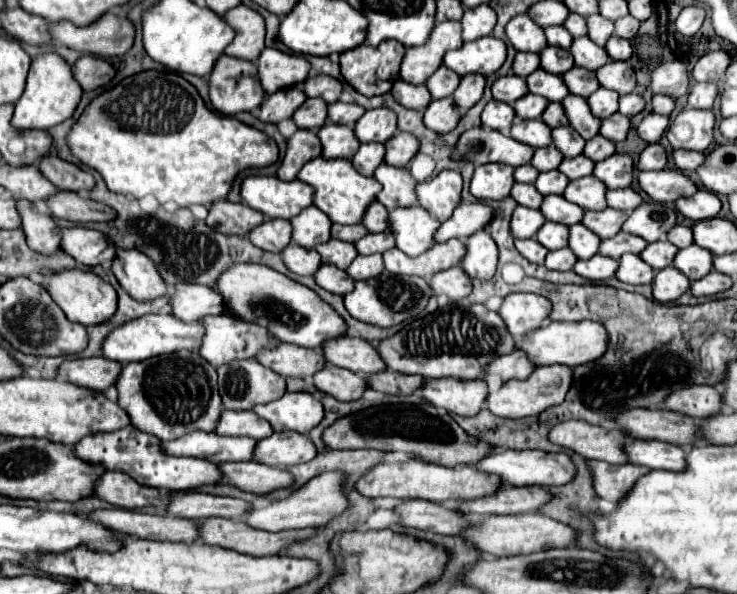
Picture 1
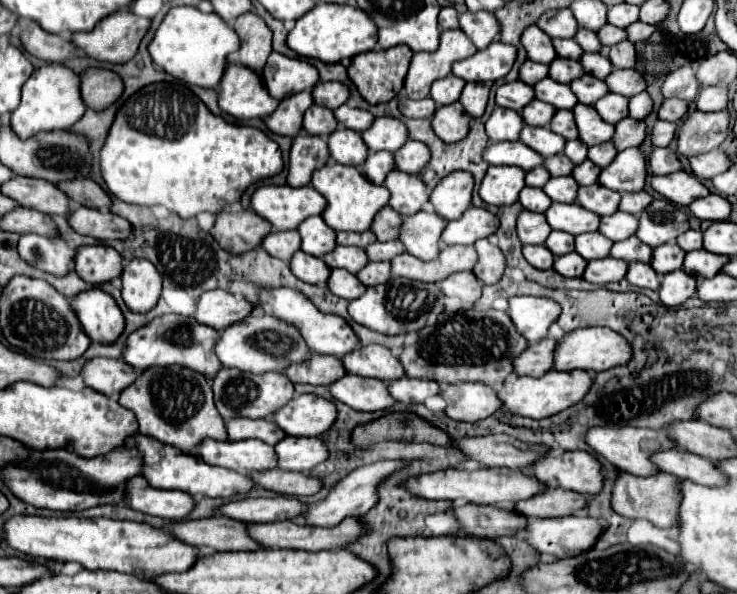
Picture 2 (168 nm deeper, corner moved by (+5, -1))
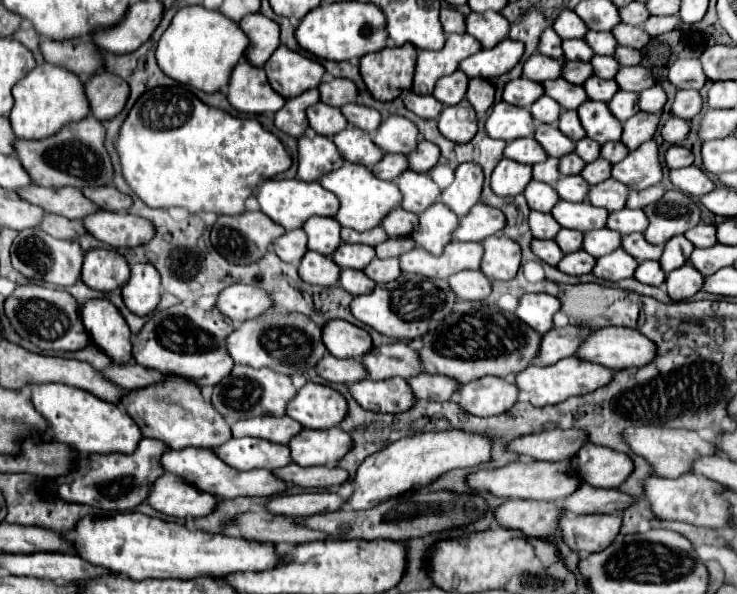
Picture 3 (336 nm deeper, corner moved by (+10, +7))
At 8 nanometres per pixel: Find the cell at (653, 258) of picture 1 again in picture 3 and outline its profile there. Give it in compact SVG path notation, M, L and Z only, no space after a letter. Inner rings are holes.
M672 237L670 241L666 241L664 243L664 253L662 253L662 257L660 257L660 267L664 269L664 273L668 273L668 271L672 271L672 269L678 269L680 265L684 265L686 261L688 261L688 257L690 257L690 253L692 253L692 243L688 243L688 241L684 241L684 245L682 245L682 237Z

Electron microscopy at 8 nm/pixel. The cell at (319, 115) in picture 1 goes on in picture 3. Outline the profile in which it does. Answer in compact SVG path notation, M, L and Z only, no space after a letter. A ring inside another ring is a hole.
M316 103L316 105L308 107L306 115L308 115L310 127L318 135L326 135L326 137L332 137L336 131L342 131L348 125L348 121L340 113L340 109L324 105L324 103Z

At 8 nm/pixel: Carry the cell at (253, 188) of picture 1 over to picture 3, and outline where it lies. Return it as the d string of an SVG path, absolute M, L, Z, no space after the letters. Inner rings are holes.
M268 179L256 189L256 199L262 213L266 213L274 223L280 223L284 229L298 229L312 215L332 217L336 213L336 197L328 193L318 181L306 183L300 179Z

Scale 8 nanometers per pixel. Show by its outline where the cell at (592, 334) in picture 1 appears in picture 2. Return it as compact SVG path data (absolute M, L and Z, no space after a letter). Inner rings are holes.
M585 327L577 329L573 333L567 333L557 349L555 349L555 369L557 371L573 371L573 369L583 369L583 371L607 371L617 365L627 365L631 361L633 351L629 349L629 343L625 337L615 333L609 327Z

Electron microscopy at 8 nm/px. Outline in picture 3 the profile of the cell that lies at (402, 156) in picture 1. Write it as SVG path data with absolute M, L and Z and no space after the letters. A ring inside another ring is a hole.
M420 141L416 149L408 155L408 165L416 173L426 173L440 161L440 149L432 145L430 141Z

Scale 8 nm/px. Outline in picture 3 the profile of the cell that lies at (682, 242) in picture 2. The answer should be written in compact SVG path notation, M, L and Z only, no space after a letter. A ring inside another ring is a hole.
M698 223L696 227L688 229L684 237L694 245L694 247L712 247L716 243L716 227Z

